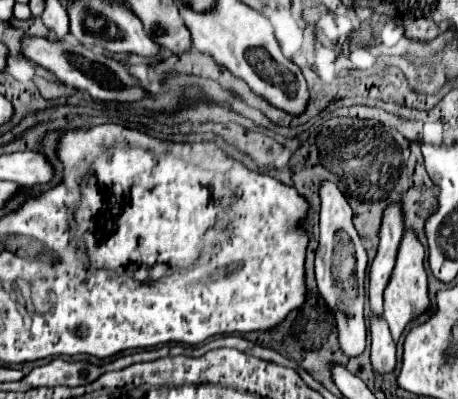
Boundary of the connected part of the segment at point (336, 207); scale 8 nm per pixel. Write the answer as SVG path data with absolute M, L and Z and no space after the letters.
M322 180L320 182L320 238L316 250L316 282L318 290L324 296L326 304L332 308L338 336L340 336L340 350L348 356L358 356L366 344L366 324L364 324L364 280L366 280L366 266L368 256L364 244L352 224L352 208L340 188L334 182Z

